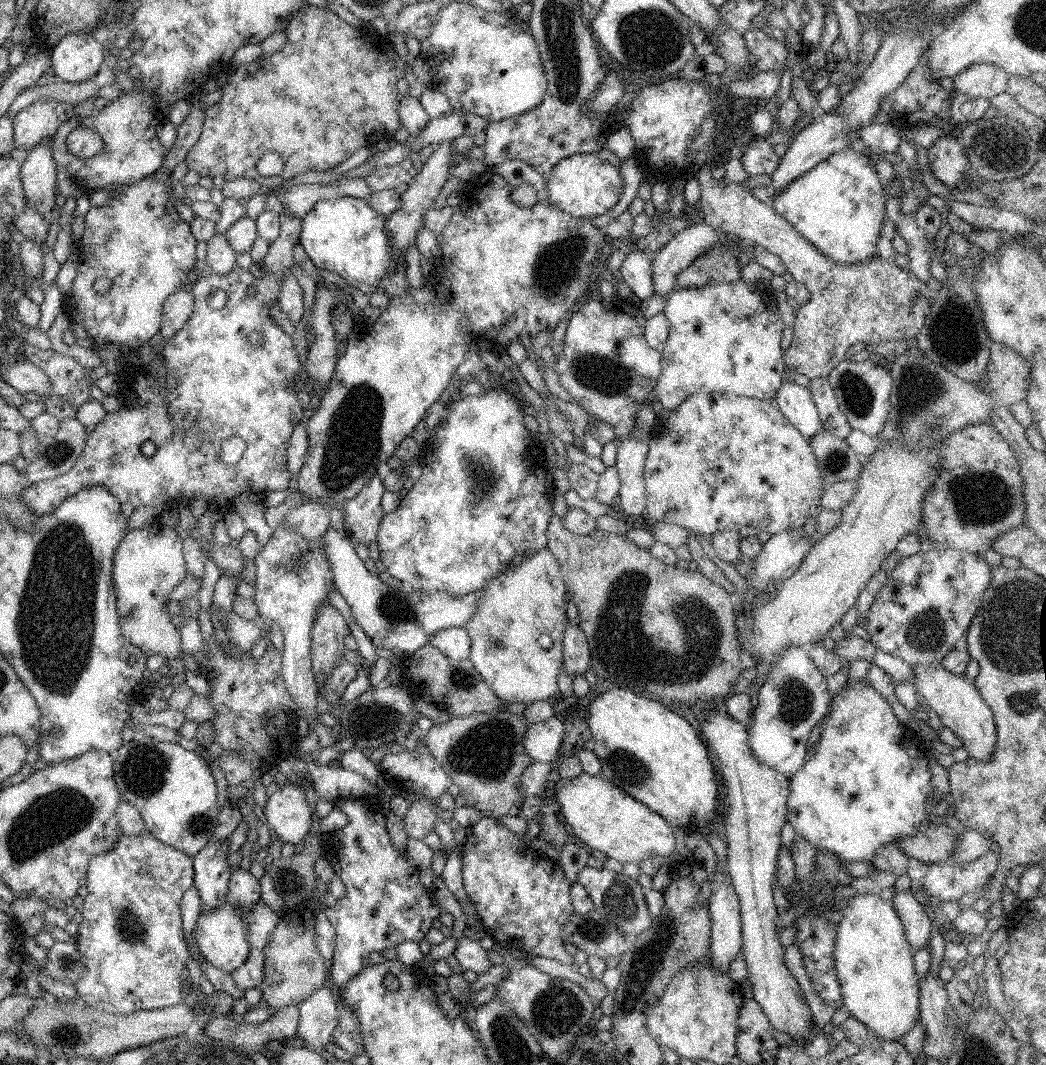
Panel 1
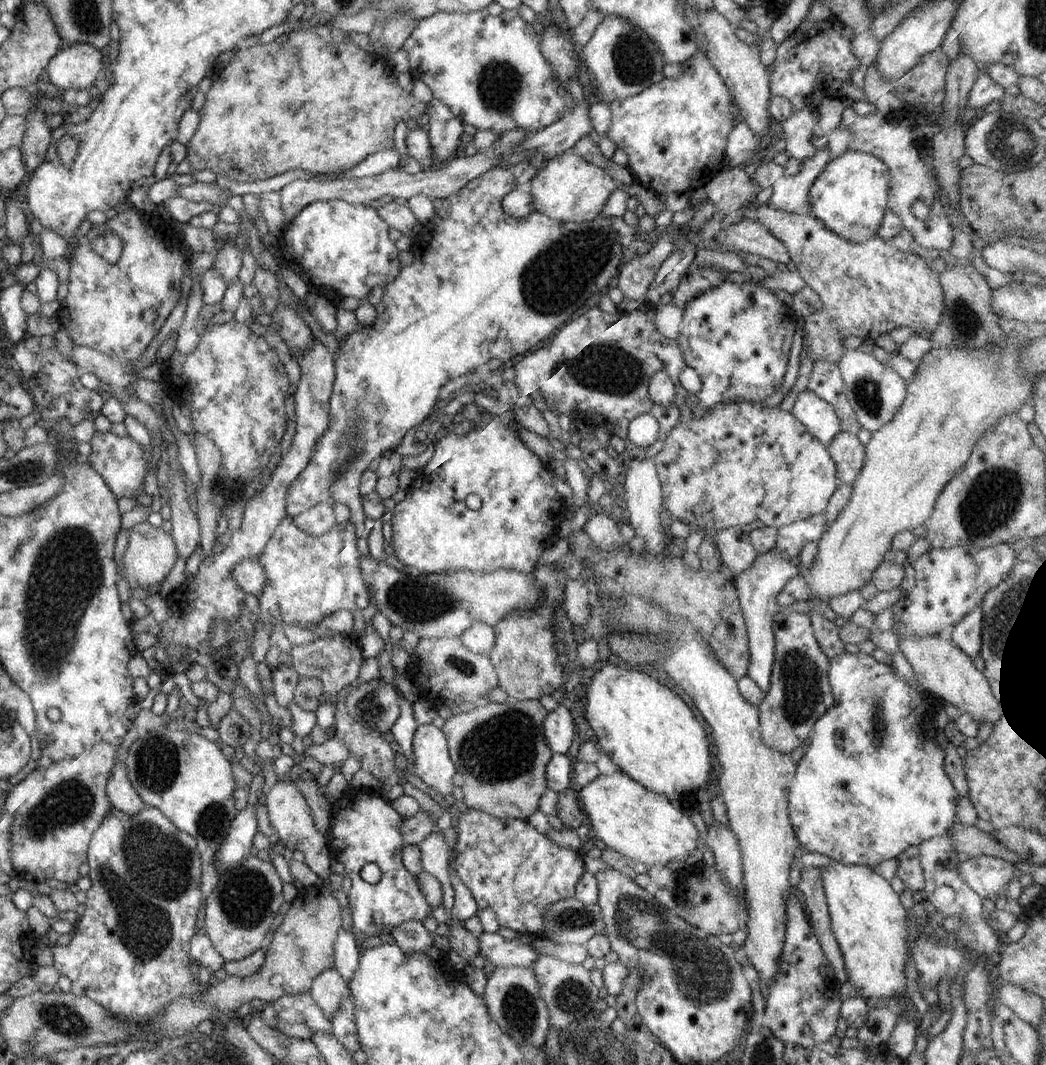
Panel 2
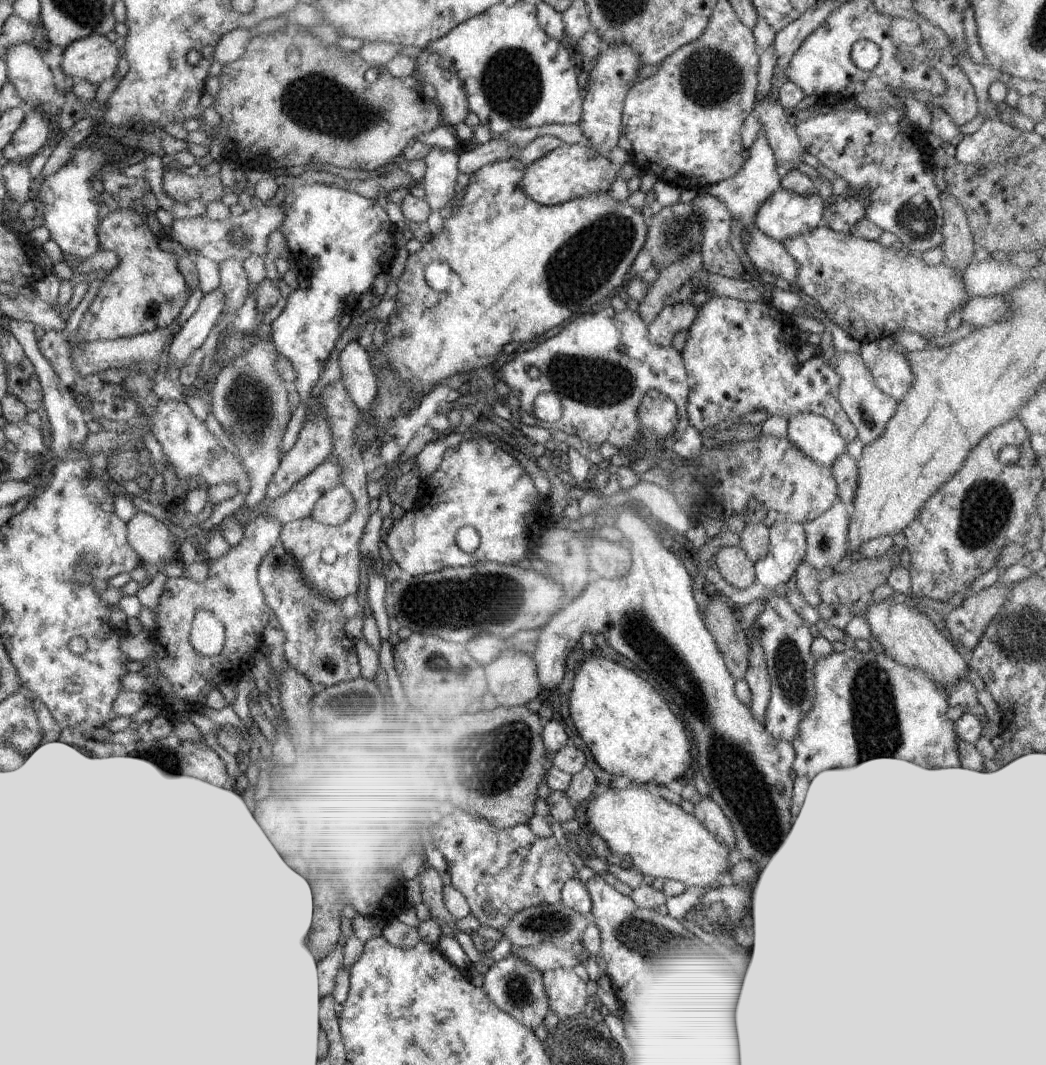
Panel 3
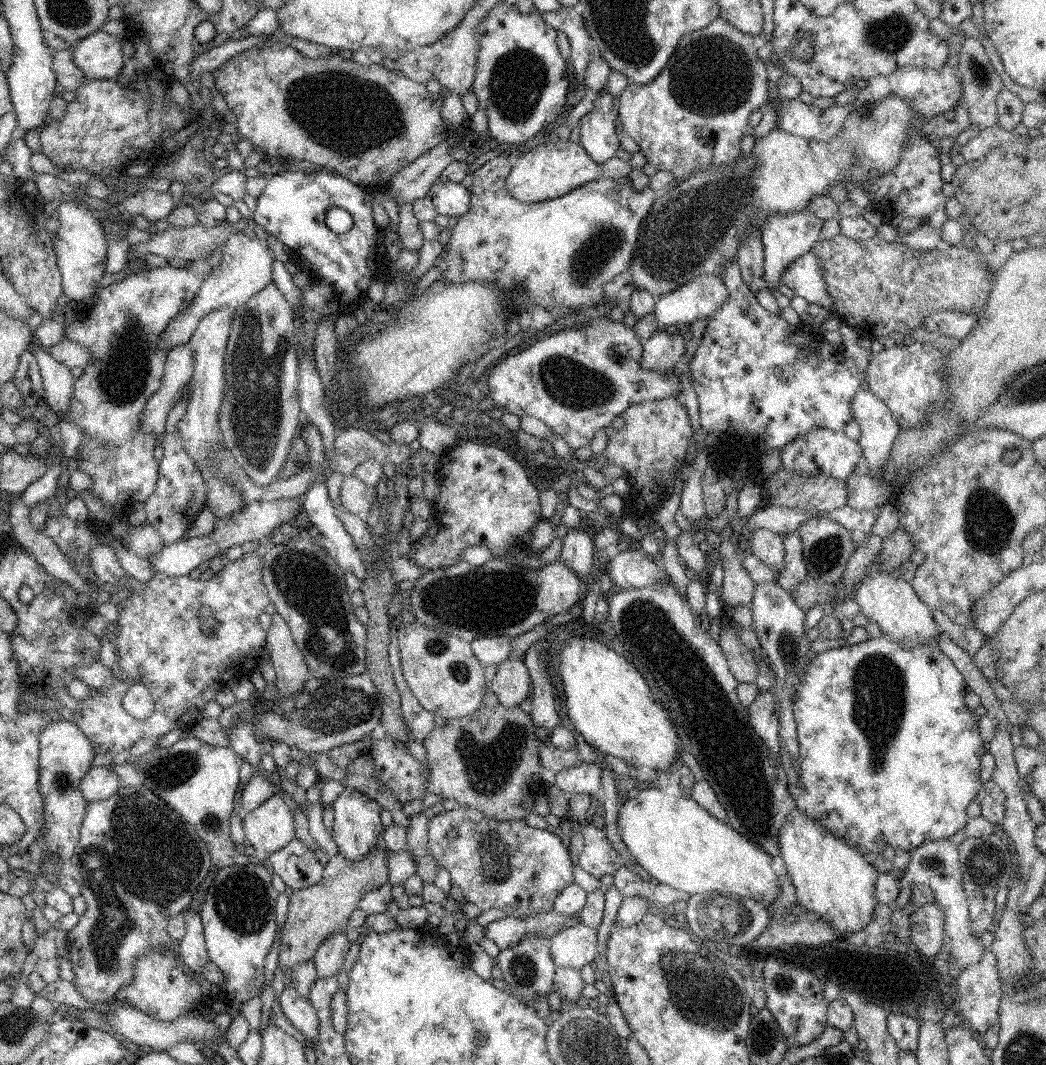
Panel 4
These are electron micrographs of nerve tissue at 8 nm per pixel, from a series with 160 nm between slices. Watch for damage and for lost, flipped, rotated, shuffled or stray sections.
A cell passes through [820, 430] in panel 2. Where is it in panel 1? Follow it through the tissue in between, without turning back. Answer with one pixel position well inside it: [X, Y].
[794, 401]

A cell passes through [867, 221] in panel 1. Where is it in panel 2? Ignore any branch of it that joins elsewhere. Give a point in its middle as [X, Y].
[850, 195]

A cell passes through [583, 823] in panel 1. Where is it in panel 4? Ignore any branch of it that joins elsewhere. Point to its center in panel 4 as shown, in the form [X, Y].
[677, 841]

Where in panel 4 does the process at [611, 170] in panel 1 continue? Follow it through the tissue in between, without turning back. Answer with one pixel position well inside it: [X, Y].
[556, 168]

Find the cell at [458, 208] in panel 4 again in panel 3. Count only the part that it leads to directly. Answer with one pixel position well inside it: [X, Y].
[441, 165]

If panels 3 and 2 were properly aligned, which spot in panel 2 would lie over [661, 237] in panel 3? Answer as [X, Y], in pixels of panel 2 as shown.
[653, 244]

